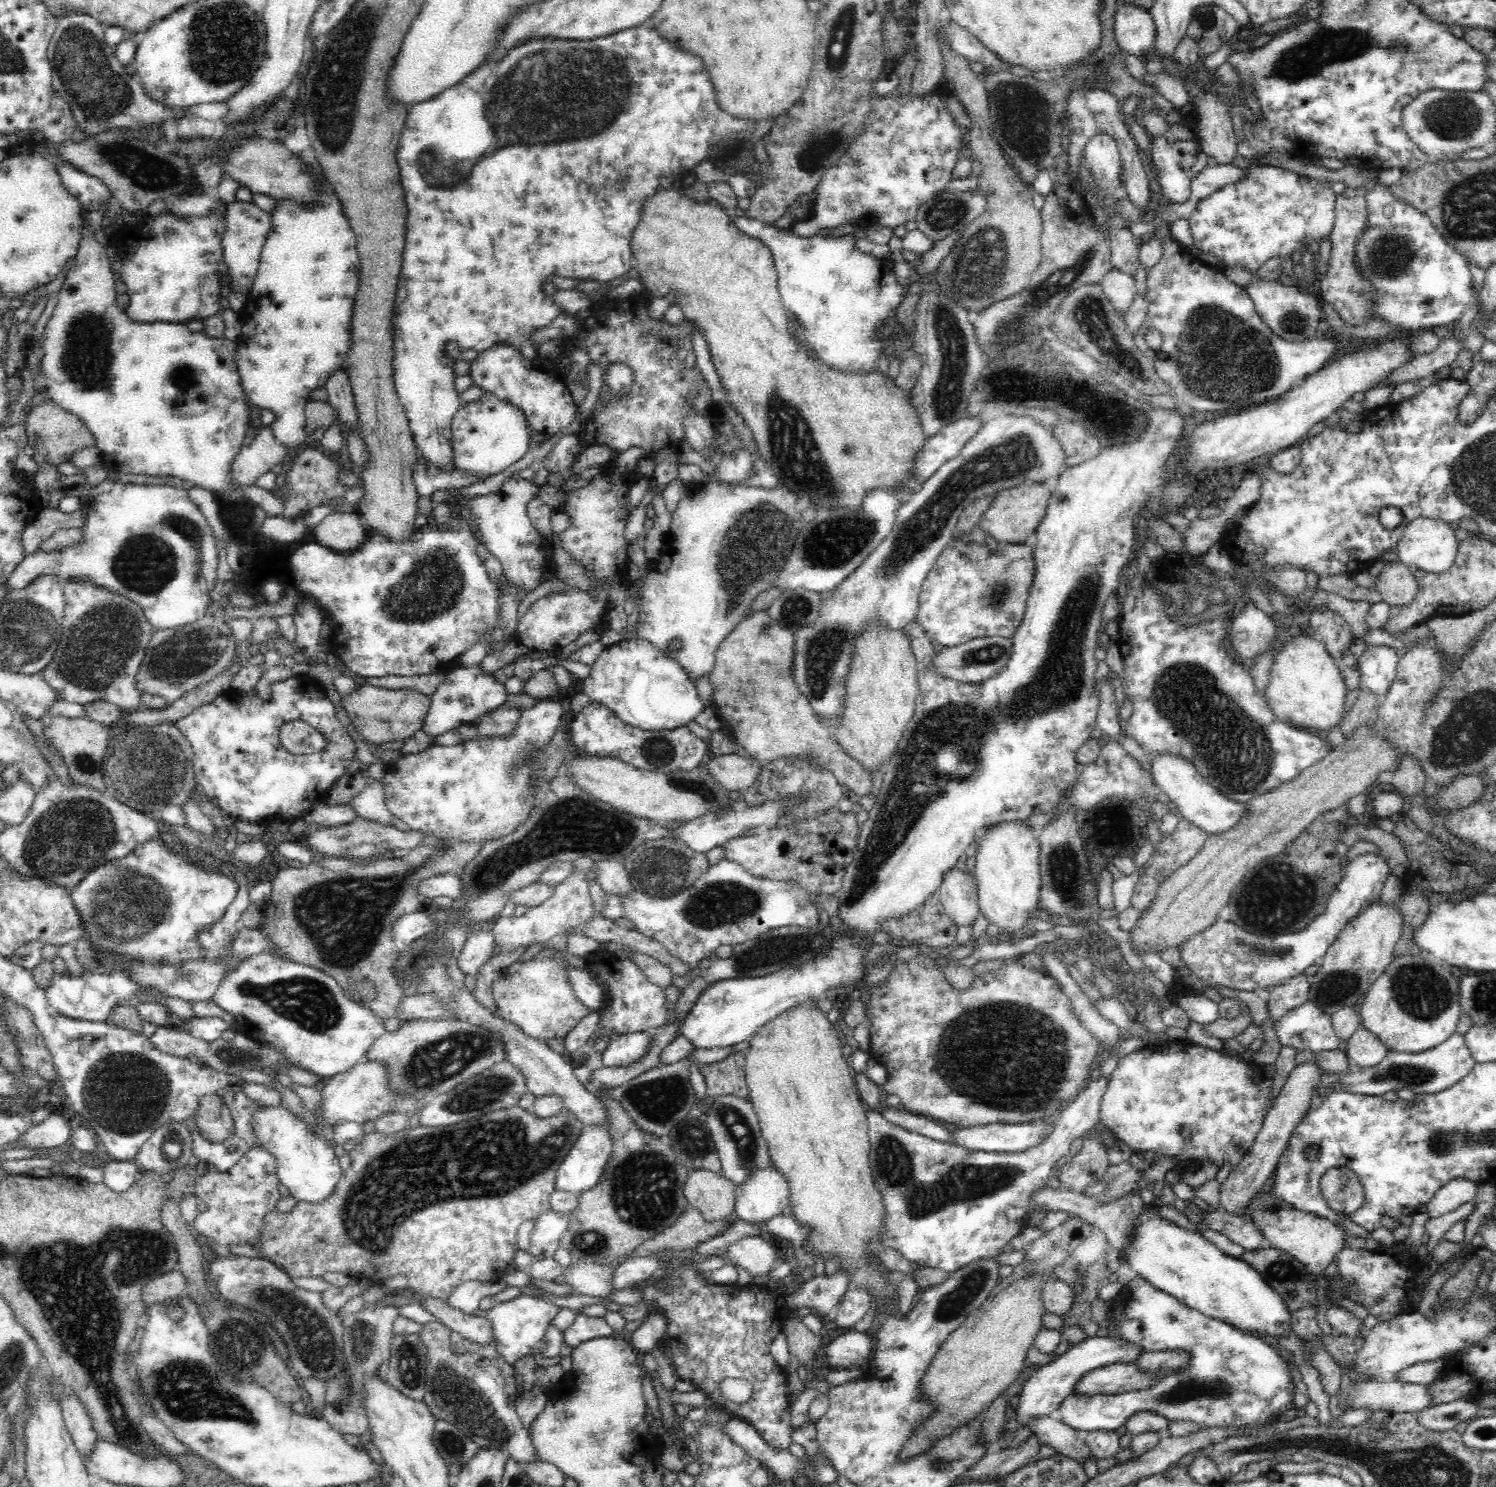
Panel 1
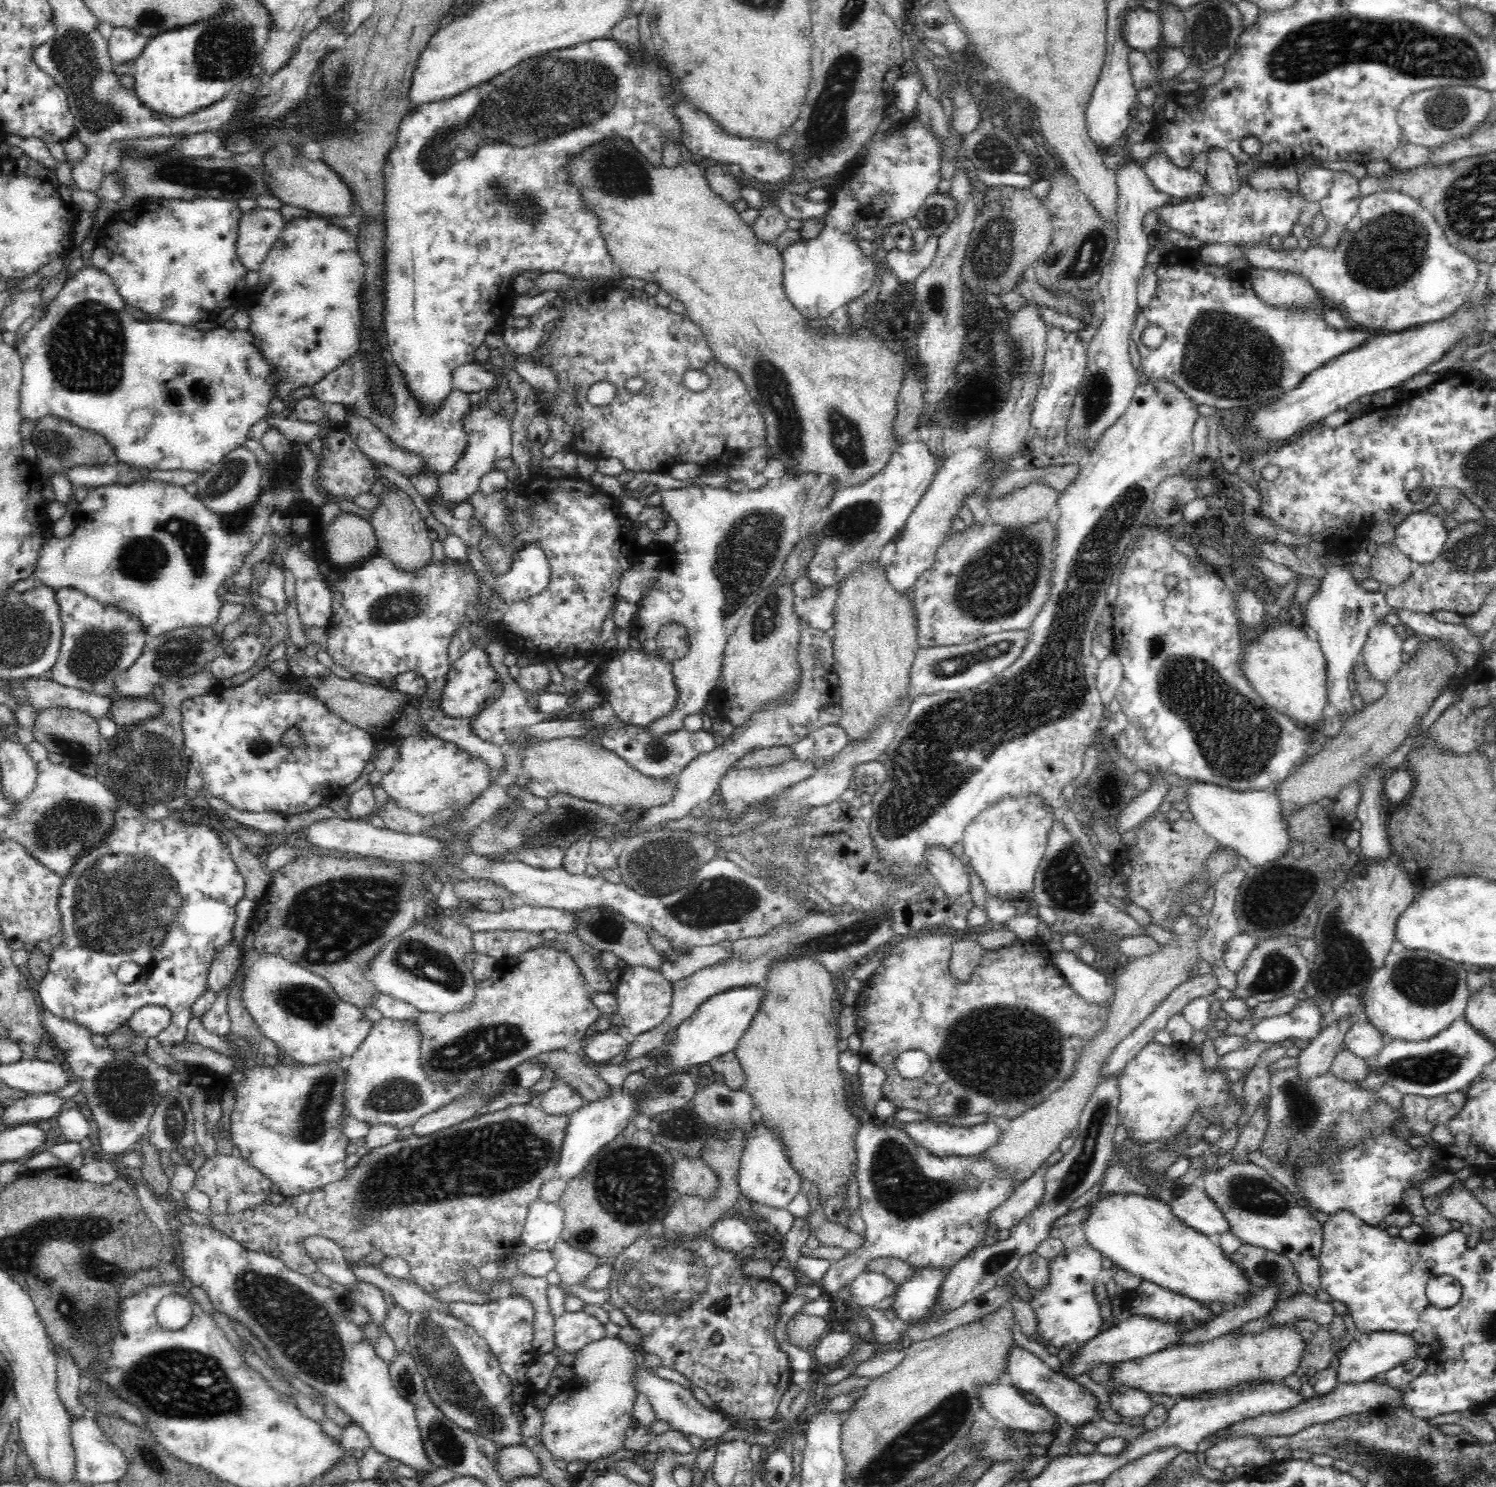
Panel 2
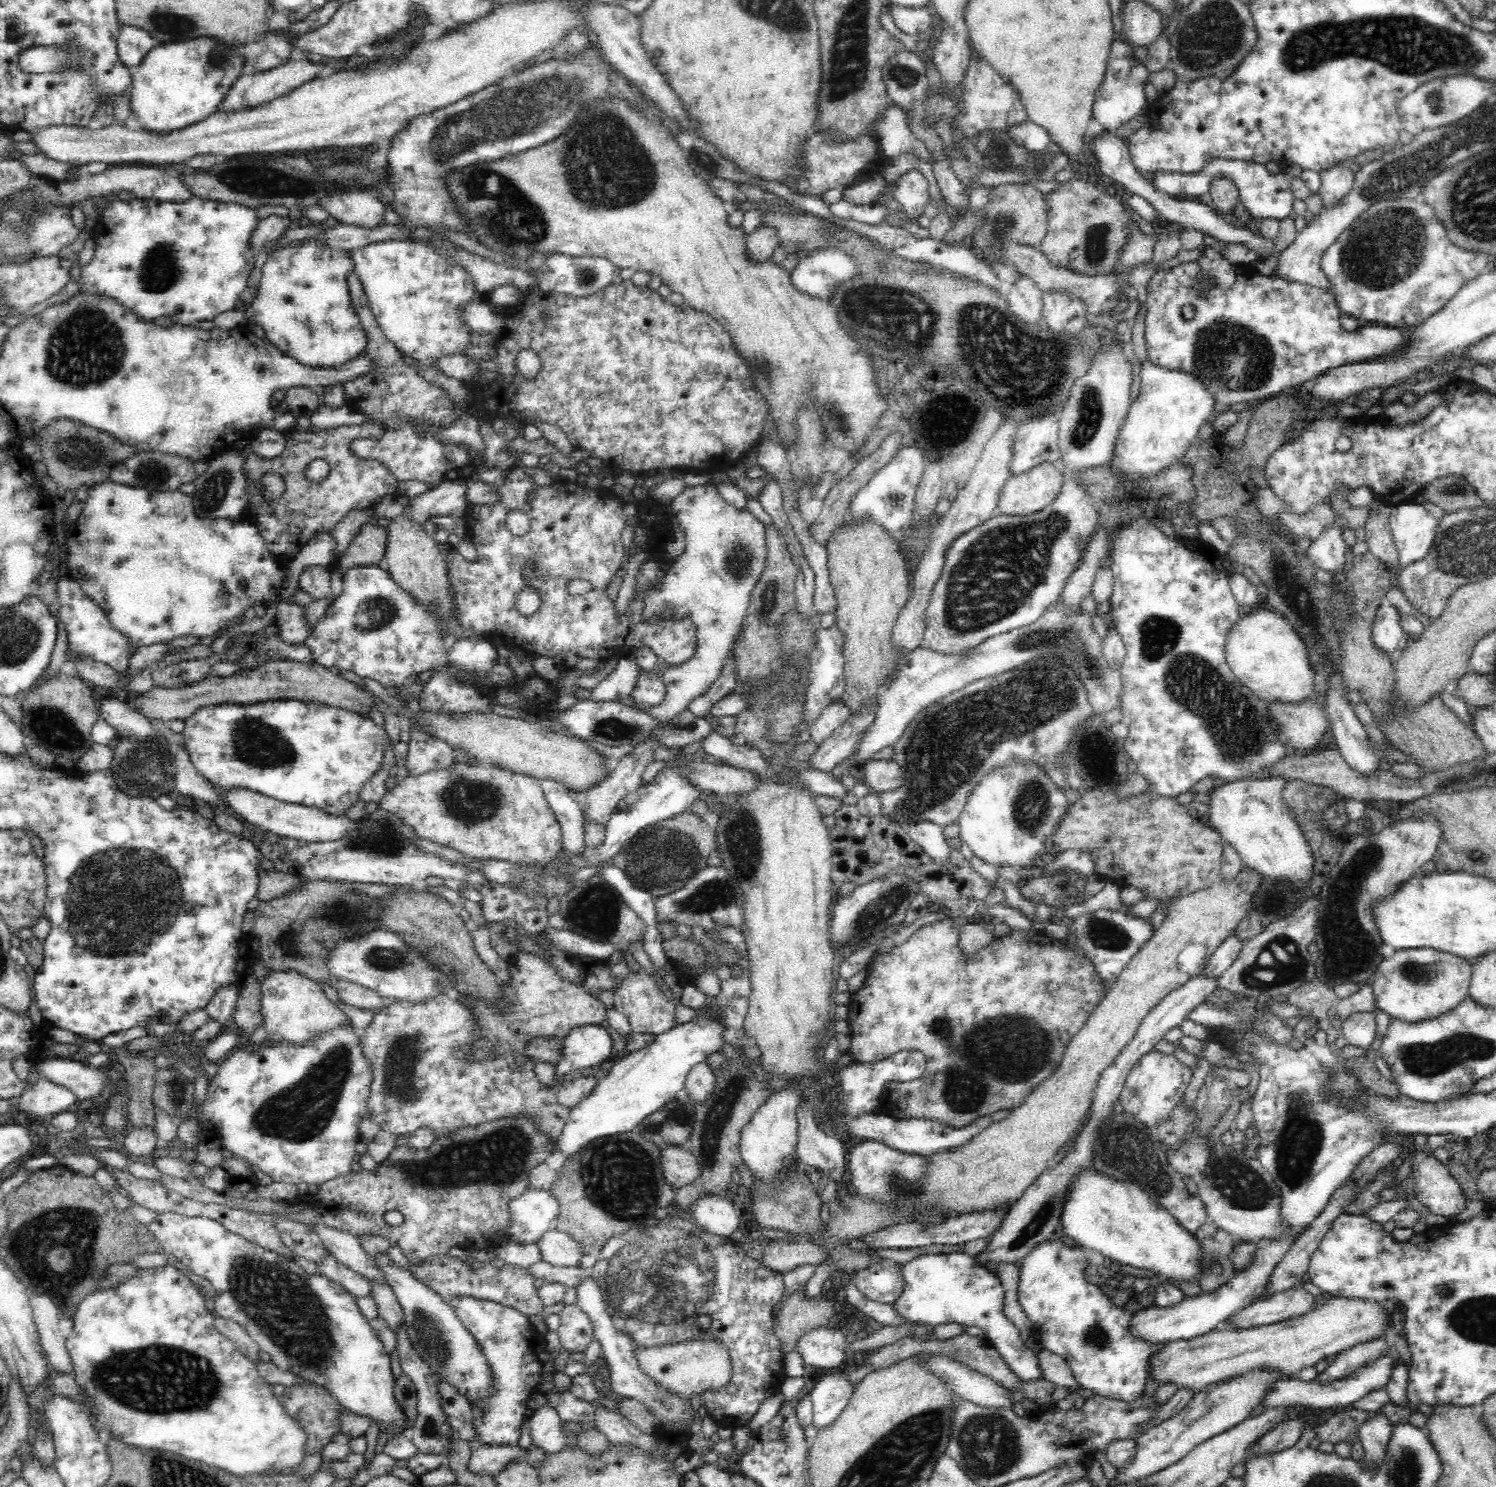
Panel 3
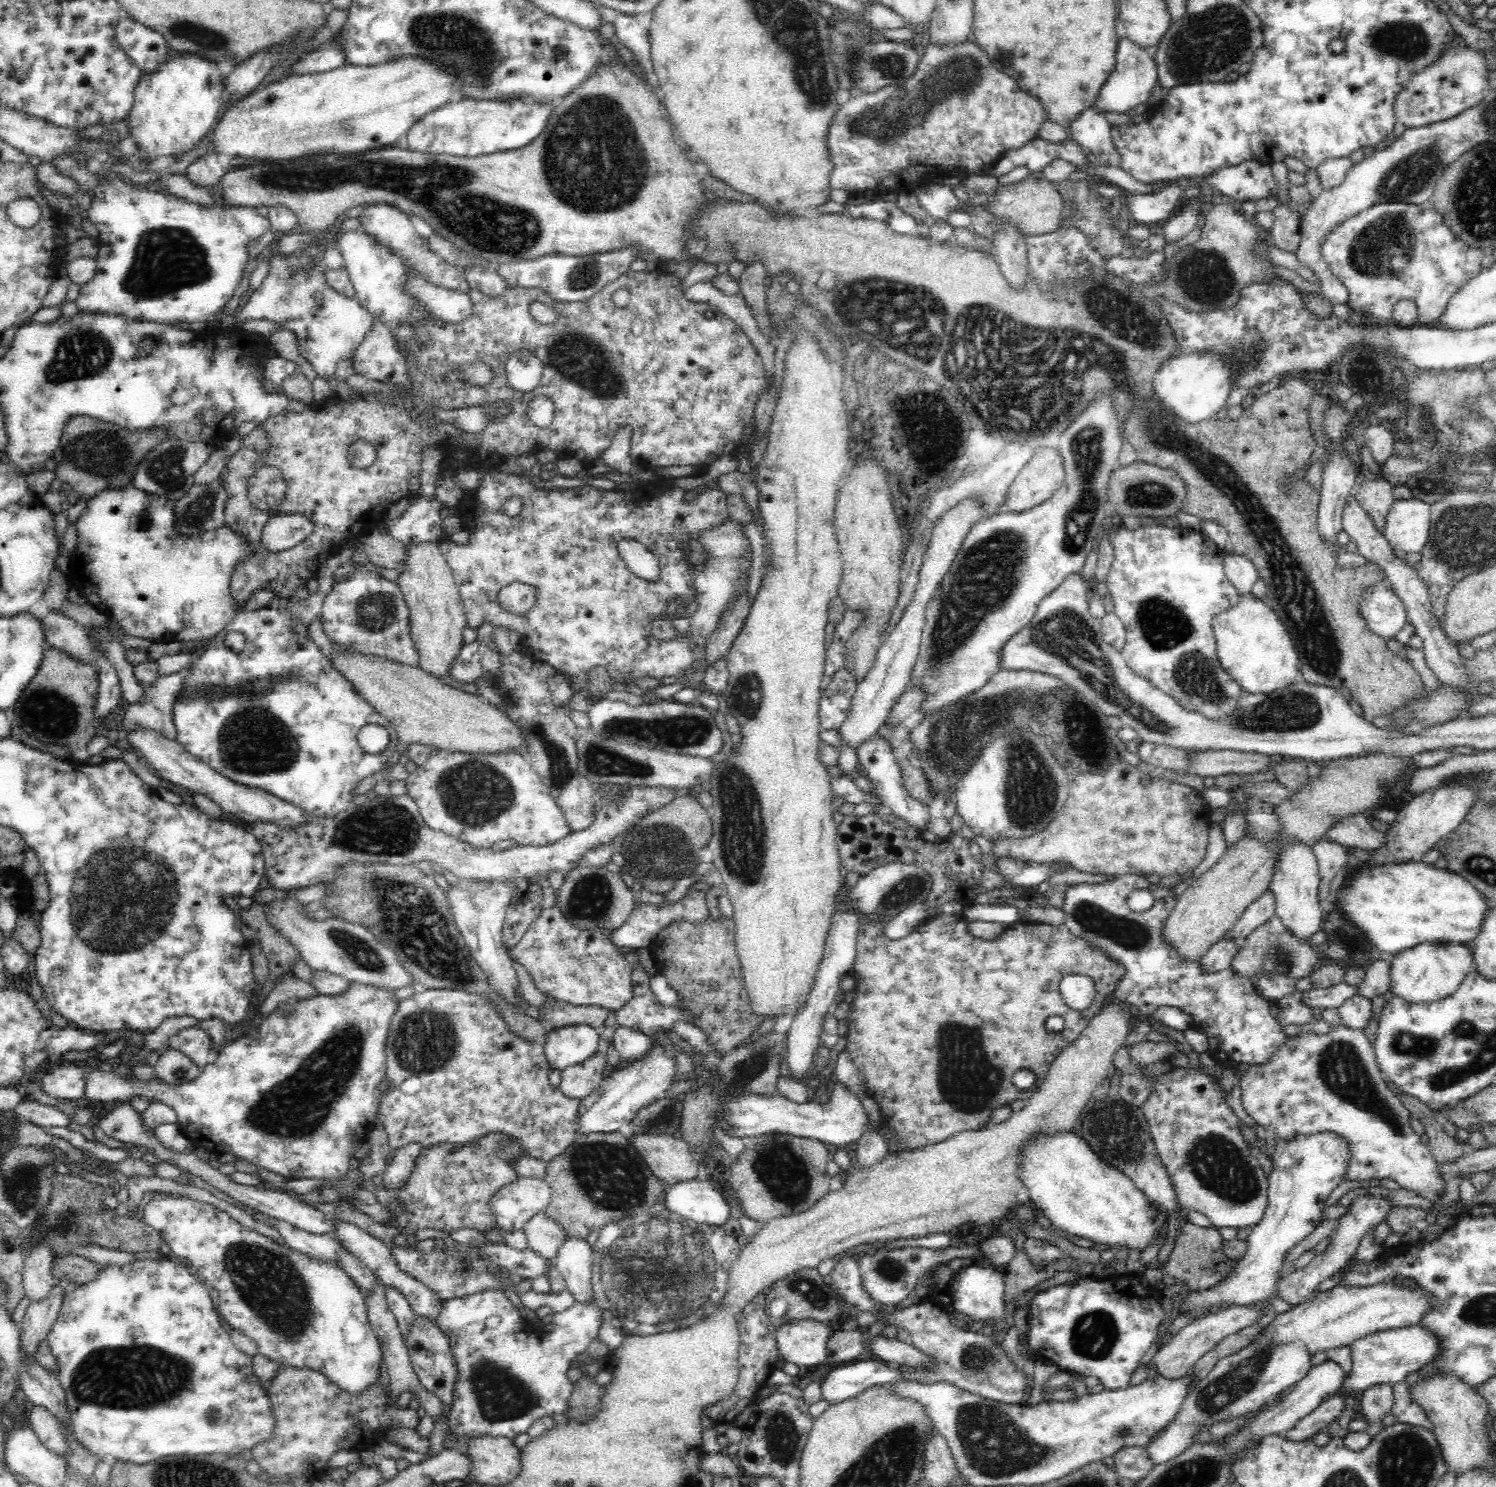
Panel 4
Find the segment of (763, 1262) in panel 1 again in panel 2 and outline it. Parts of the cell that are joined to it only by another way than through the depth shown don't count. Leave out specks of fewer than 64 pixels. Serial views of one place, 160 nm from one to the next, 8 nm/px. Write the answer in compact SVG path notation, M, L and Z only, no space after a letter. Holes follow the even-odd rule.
M736 1213L718 1220L712 1226L709 1237L714 1239L719 1247L738 1254L742 1254L743 1251L750 1254L760 1245L746 1221Z

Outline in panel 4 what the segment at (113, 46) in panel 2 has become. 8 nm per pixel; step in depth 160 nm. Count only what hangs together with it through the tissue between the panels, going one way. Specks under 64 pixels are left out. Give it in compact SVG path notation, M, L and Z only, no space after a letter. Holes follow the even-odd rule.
M131 17L121 19L116 36L122 51L144 72L152 72L154 68L164 64L166 54L169 54L168 45L162 35Z

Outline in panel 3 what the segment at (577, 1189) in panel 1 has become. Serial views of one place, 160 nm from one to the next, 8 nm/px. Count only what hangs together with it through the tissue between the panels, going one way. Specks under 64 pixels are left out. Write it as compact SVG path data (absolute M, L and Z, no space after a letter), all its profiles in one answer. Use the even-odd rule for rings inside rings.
M709 1001L696 1012L696 1016L689 1022L674 1026L668 1032L655 1036L654 1042L649 1046L634 1051L627 1055L624 1060L617 1062L616 1066L609 1070L608 1078L600 1079L590 1096L571 1110L569 1120L556 1142L557 1151L561 1152L568 1160L571 1156L576 1156L582 1148L592 1144L594 1140L600 1140L602 1136L614 1136L614 1134L620 1134L620 1132L630 1132L634 1126L638 1126L648 1116L676 1099L676 1094L683 1089L690 1070L698 1063L707 1063L711 1054L722 1052L723 1045L726 1043L723 1039L725 1026L723 1026L721 1020L714 1019L719 1018L717 1012L713 1014L714 1011L711 1010L711 1001Z

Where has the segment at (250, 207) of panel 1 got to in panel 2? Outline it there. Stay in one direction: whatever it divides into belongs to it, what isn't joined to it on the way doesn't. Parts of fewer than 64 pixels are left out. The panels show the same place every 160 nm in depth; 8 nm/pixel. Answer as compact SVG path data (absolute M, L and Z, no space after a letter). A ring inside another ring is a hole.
M258 205L241 214L234 250L247 271L260 268L285 223L286 220L278 210Z

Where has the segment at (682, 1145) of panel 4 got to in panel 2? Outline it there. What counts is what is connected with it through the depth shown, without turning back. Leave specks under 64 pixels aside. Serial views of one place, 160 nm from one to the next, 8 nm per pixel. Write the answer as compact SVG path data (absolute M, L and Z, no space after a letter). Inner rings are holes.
M682 1158L673 1167L675 1189L680 1195L712 1199L717 1193L717 1174L702 1159Z

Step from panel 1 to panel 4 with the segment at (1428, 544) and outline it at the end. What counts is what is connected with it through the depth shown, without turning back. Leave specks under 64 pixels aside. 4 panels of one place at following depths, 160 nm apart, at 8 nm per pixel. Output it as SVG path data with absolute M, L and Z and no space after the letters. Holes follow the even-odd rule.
M1395 499L1383 535L1395 550L1421 553L1429 539L1431 508L1421 500Z

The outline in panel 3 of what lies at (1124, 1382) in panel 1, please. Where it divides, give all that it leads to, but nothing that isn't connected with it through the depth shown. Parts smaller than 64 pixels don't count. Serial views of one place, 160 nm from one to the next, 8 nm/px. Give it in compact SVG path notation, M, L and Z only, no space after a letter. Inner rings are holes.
M1334 1297L1324 1301L1313 1311L1305 1315L1294 1317L1287 1321L1276 1321L1264 1326L1248 1328L1216 1328L1208 1334L1198 1336L1190 1340L1167 1342L1156 1354L1151 1353L1149 1366L1146 1367L1146 1378L1156 1382L1158 1386L1166 1383L1174 1383L1176 1390L1190 1389L1198 1394L1208 1385L1218 1381L1226 1381L1253 1373L1254 1371L1276 1371L1284 1378L1297 1378L1302 1369L1315 1367L1315 1365L1328 1355L1336 1355L1343 1350L1352 1348L1356 1344L1368 1342L1384 1336L1391 1326L1386 1323L1386 1311L1370 1299L1346 1299L1346 1297Z

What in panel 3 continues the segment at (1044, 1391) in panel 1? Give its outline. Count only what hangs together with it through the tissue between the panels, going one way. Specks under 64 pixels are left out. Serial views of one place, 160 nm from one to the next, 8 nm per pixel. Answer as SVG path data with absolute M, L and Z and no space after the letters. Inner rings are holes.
M1286 1237L1282 1240L1260 1239L1256 1243L1257 1251L1248 1268L1236 1272L1226 1284L1220 1285L1214 1292L1203 1292L1199 1297L1186 1295L1179 1303L1170 1305L1168 1308L1151 1305L1146 1307L1146 1310L1140 1310L1134 1316L1134 1319L1130 1320L1128 1328L1130 1336L1133 1336L1134 1339L1146 1341L1154 1347L1158 1344L1166 1344L1180 1339L1190 1340L1208 1334L1218 1325L1226 1323L1231 1315L1242 1310L1245 1305L1248 1305L1252 1300L1256 1300L1264 1292L1262 1288L1266 1286L1266 1282L1270 1278L1270 1272L1280 1262L1284 1252L1291 1247L1292 1241L1290 1241L1290 1237Z

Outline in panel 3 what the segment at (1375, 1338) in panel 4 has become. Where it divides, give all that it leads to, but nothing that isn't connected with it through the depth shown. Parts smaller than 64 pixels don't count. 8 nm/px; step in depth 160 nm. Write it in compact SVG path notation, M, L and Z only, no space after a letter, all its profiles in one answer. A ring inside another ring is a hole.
M1395 1350L1386 1355L1386 1358L1380 1358L1376 1362L1372 1362L1368 1368L1360 1368L1349 1374L1342 1380L1335 1380L1329 1383L1320 1383L1319 1381L1305 1382L1299 1378L1282 1378L1281 1380L1274 1380L1266 1388L1266 1394L1262 1396L1262 1400L1256 1406L1262 1406L1262 1413L1270 1409L1277 1409L1278 1407L1288 1407L1290 1405L1302 1405L1306 1408L1316 1409L1330 1409L1335 1407L1348 1407L1352 1402L1364 1398L1366 1394L1371 1394L1374 1390L1382 1388L1388 1382L1390 1370L1392 1370L1395 1361L1399 1360L1399 1356Z

